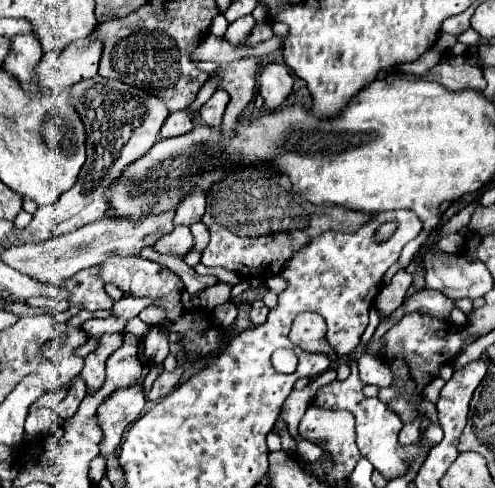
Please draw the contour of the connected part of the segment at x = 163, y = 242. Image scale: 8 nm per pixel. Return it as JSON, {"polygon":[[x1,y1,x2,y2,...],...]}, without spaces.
{"polygon":[[176,226,170,234,162,236,154,244,154,250,158,254,168,254,168,256,186,256,192,248,194,248,194,236,188,226]]}

